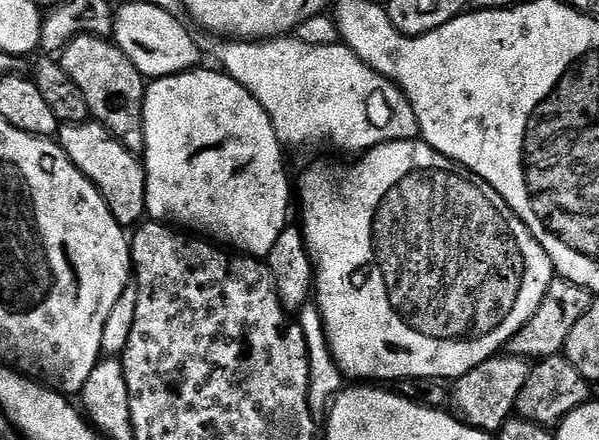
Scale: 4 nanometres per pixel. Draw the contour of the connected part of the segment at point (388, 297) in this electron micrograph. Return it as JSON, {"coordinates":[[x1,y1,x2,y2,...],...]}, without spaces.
{"coordinates":[[422,139,394,140,388,144,379,144,375,148,367,149,356,160,359,161,344,176,339,172,334,172,331,168,311,168,304,174,303,181,297,184,297,200,298,203,299,200,303,203,303,224,301,223,301,231,303,233,303,240,307,243,307,253,311,255,311,267,315,270,313,292,317,297,319,312,323,315,323,327,327,329,327,344,331,347,333,358,339,363,339,368,343,372,344,377,351,379,352,376,352,381,355,382,391,382,387,380,398,382,405,379,454,382,469,370,473,370,481,362,490,360,492,356,502,349,499,348,502,344,503,347,510,345,511,339,517,334,517,330,521,330,521,326,525,326,525,322,529,322,529,318,533,318,533,314,539,308,539,303,545,298,545,294,549,290,553,279,551,259,545,254,545,250,537,242,537,238,533,238,533,234,527,229,525,222,521,222,518,214,503,201,501,194,497,194,497,190,493,190,493,186,489,186,485,181,479,179,479,177,471,175,470,172,460,168,453,161,446,160,437,150,433,150,429,145,423,143]]}

